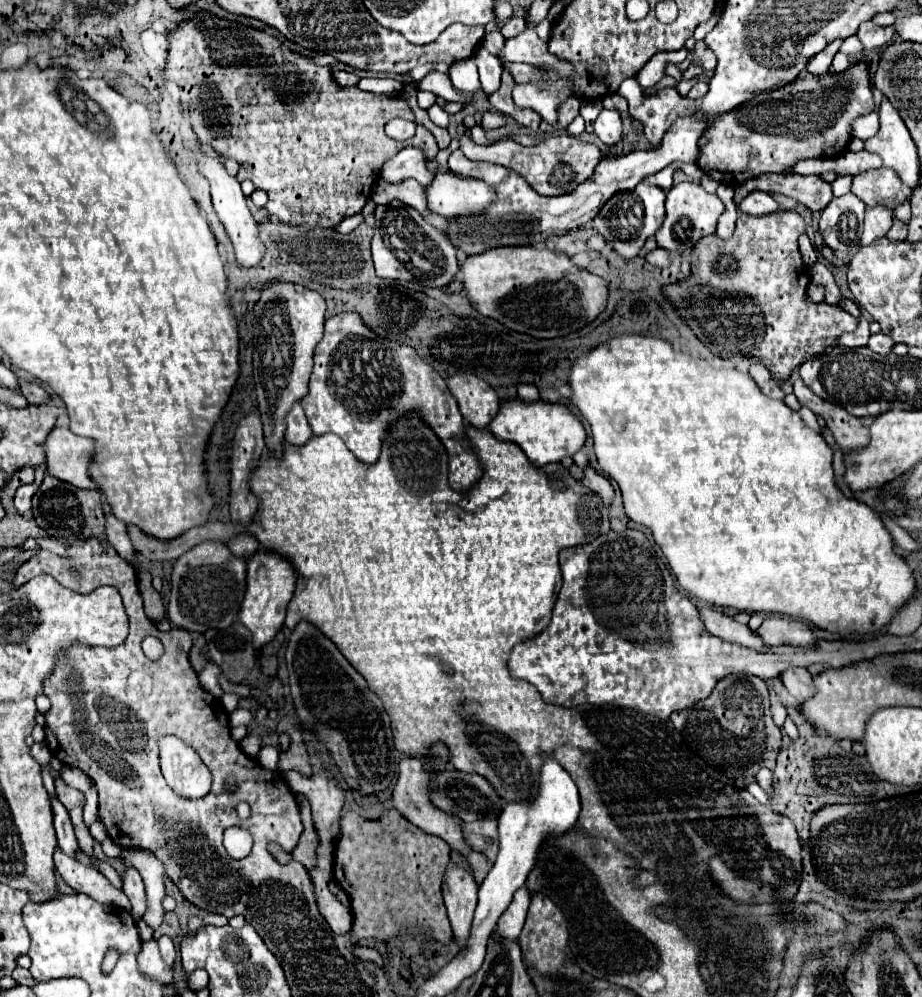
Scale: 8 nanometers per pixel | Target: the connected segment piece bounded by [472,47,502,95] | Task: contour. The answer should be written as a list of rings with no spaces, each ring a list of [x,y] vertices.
[[[478,47],[476,53],[472,55],[474,63],[478,65],[478,71],[480,71],[480,81],[482,81],[482,87],[486,91],[486,95],[490,95],[492,91],[496,91],[500,87],[500,75],[502,75],[502,65],[496,57],[492,57],[486,49]]]

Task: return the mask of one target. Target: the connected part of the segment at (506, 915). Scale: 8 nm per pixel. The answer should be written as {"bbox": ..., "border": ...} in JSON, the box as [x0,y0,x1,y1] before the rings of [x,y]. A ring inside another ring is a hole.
{"bbox":[500,887,530,939],"border":[[[526,887],[518,889],[514,893],[514,899],[512,903],[508,905],[508,909],[502,913],[500,917],[500,935],[506,937],[506,939],[516,939],[524,927],[524,919],[526,919],[526,913],[528,913],[528,907],[530,907],[530,893]]]}

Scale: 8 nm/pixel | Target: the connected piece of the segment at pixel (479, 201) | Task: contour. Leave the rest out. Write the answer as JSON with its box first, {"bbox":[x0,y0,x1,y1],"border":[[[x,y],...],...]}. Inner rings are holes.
{"bbox":[428,173,496,219],"border":[[[436,173],[434,181],[428,185],[428,207],[446,219],[480,215],[492,201],[496,201],[496,189],[480,179],[460,179],[452,173]]]}

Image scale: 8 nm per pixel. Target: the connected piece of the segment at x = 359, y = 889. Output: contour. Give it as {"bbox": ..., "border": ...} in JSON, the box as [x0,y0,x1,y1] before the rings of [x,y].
{"bbox":[332,809,452,945],"border":[[[396,809],[384,811],[378,819],[364,819],[354,811],[348,811],[340,819],[332,873],[336,883],[350,897],[354,915],[350,933],[356,939],[388,941],[402,931],[420,931],[426,937],[448,945],[452,941],[452,931],[442,901],[448,861],[450,845],[440,837],[424,833]]]}

